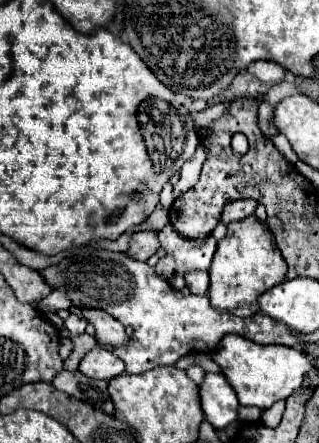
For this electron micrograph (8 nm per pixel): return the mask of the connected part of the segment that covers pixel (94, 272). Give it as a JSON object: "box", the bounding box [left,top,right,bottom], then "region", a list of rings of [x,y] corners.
{"box":[41,251,301,375],"region":[[[91,251],[87,255],[67,257],[59,265],[51,265],[51,267],[43,269],[41,275],[45,277],[45,281],[53,289],[65,289],[67,295],[71,297],[73,305],[77,305],[77,307],[87,305],[87,307],[105,309],[119,323],[133,327],[131,343],[127,346],[112,349],[115,355],[123,359],[125,367],[127,367],[125,369],[127,373],[135,373],[137,375],[137,373],[145,373],[149,369],[155,369],[159,365],[173,365],[179,357],[185,357],[185,355],[191,355],[191,353],[209,353],[209,351],[215,349],[215,345],[227,333],[235,333],[235,335],[247,337],[247,339],[251,339],[255,343],[261,343],[261,345],[289,345],[289,347],[293,347],[295,343],[301,341],[301,333],[299,331],[291,331],[287,325],[283,325],[281,321],[273,321],[265,313],[257,313],[255,317],[241,319],[241,317],[237,317],[233,313],[213,309],[209,305],[209,297],[207,295],[189,295],[189,297],[185,297],[181,291],[173,289],[169,285],[169,281],[159,277],[153,267],[149,267],[147,263],[137,261],[137,259],[133,259],[133,257],[125,255],[125,253]]]}

